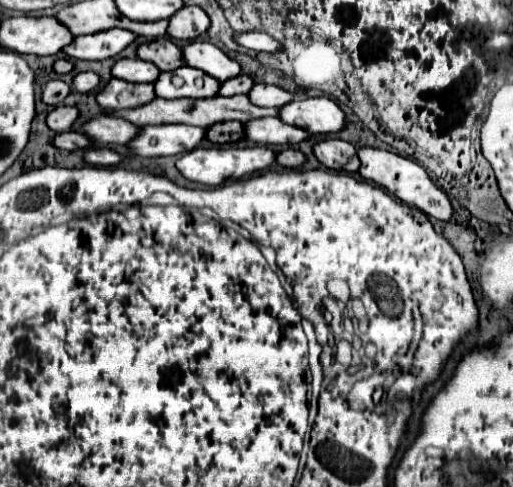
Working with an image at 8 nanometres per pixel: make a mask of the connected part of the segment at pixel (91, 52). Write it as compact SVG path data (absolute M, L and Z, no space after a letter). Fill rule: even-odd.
M109 28L109 32L95 32L93 36L75 36L71 44L67 44L63 48L63 54L69 56L69 58L75 58L75 60L105 60L105 58L111 58L111 56L117 56L127 44L131 44L137 36L129 30L123 30L123 28Z

